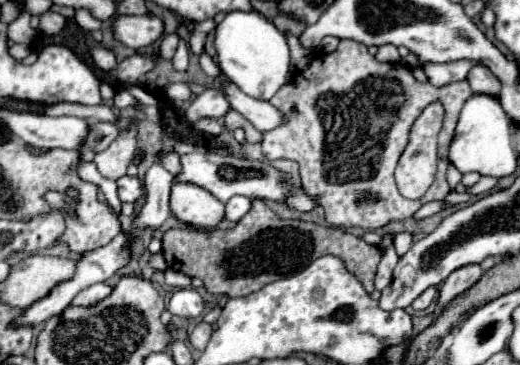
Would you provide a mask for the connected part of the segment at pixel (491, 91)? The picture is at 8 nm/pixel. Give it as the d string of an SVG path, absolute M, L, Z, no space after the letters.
M475 65L467 77L473 93L485 93L489 97L499 97L501 83L491 75L491 71L483 65Z

